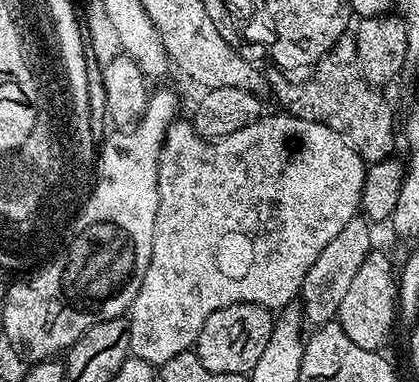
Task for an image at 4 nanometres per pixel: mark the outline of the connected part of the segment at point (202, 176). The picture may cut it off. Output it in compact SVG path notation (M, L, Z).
M263 114L253 123L234 130L223 137L207 139L199 136L190 119L176 118L169 126L163 139L163 149L159 155L157 166L157 214L155 215L155 233L153 234L153 254L149 258L149 270L145 270L145 278L141 282L141 290L137 290L137 298L129 309L131 325L130 355L158 366L169 362L169 358L177 358L177 354L194 349L195 339L201 334L201 326L205 326L205 318L225 306L234 304L260 304L263 308L278 310L286 304L296 303L303 291L305 274L309 274L309 266L317 262L317 254L325 250L329 244L353 220L359 212L360 192L364 186L367 164L353 150L351 144L342 138L331 127L312 120L302 120L290 114L268 116Z

